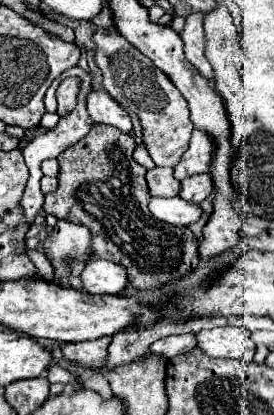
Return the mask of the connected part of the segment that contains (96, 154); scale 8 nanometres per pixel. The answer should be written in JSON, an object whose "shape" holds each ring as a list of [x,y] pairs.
{"shape":[[[94,125],[86,137],[82,137],[76,145],[70,145],[58,155],[60,185],[58,191],[46,195],[44,211],[58,219],[86,225],[92,233],[92,245],[90,245],[92,253],[96,257],[122,265],[128,273],[128,281],[136,289],[158,289],[160,285],[178,279],[188,271],[192,271],[194,267],[198,267],[200,263],[198,239],[188,227],[176,227],[154,221],[152,213],[146,207],[150,201],[150,193],[146,185],[146,169],[132,159],[134,147],[136,143],[130,135],[124,135],[108,125]]]}

